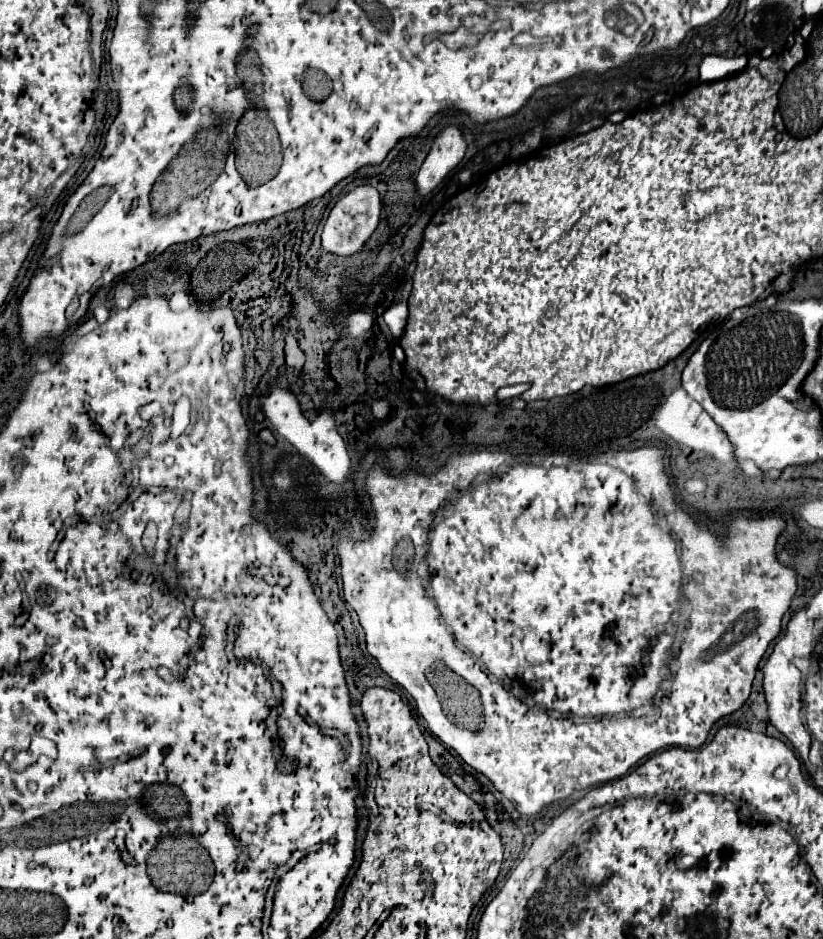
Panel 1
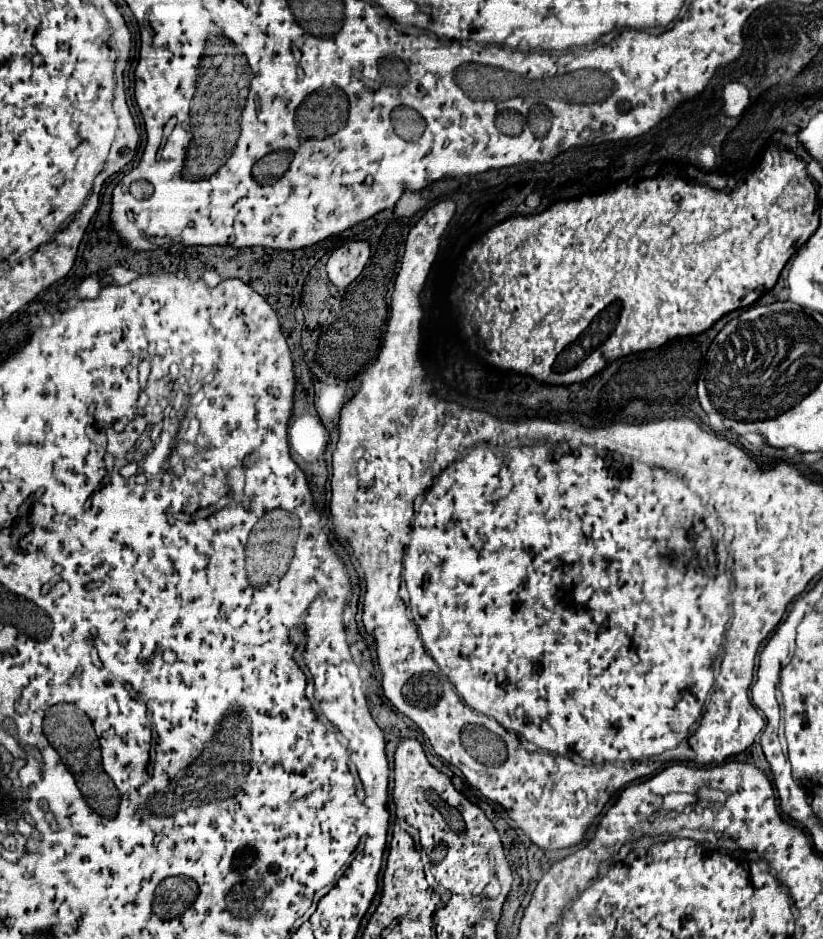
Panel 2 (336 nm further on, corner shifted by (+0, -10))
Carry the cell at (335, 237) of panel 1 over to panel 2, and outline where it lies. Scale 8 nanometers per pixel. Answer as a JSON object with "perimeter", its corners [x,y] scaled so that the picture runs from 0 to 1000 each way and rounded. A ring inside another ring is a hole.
{"perimeter":[[[429,257],[412,265],[407,265],[397,278],[397,291],[407,306],[419,308],[426,304],[441,289],[441,284],[448,278],[448,259],[443,257]]]}

